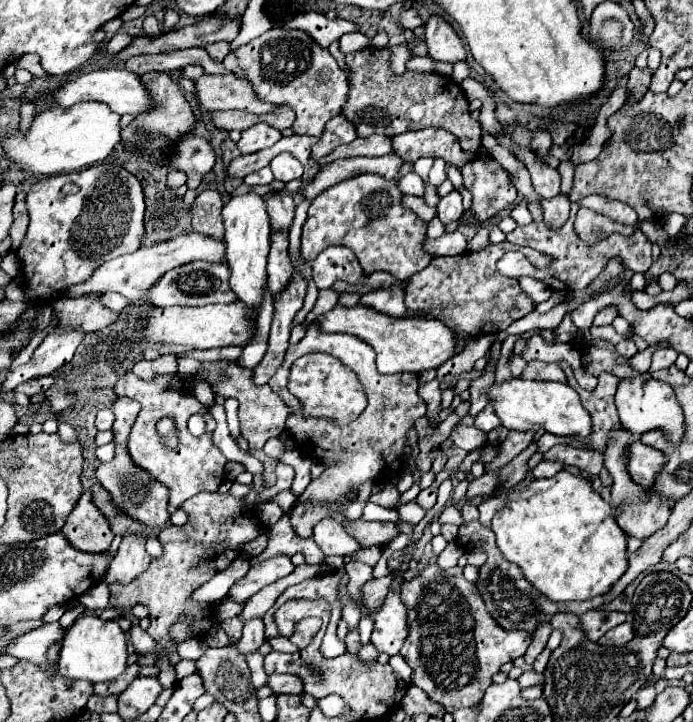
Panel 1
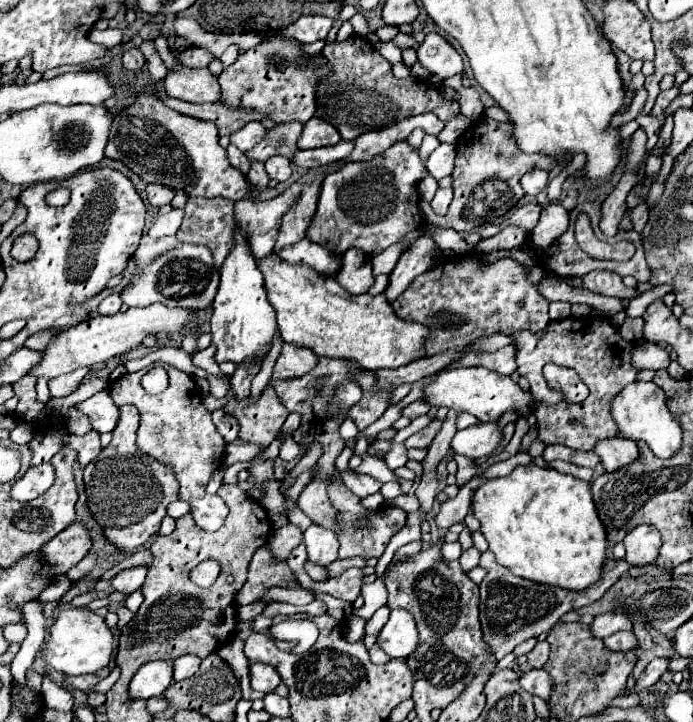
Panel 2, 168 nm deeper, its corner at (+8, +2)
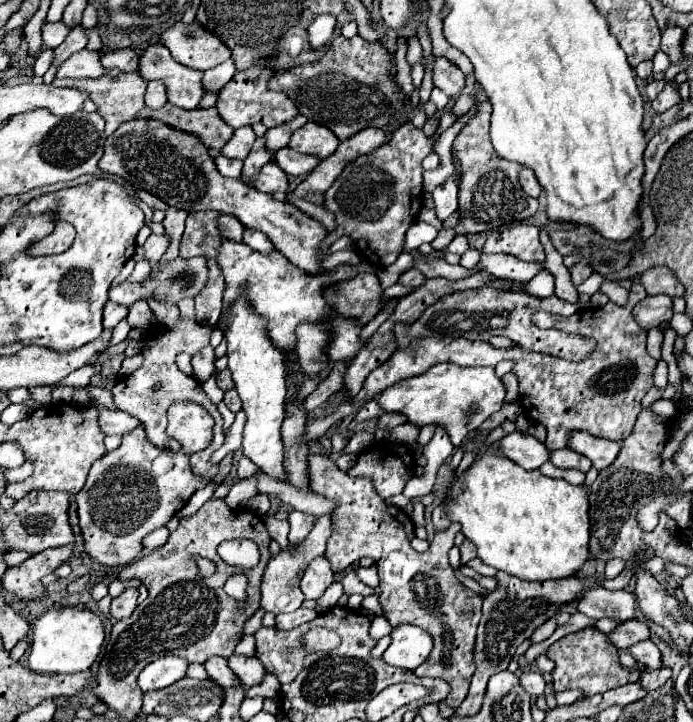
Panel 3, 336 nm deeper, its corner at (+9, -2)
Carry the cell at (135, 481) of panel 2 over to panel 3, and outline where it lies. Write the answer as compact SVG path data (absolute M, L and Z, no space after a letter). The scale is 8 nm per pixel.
M138 426L134 432L126 434L122 438L122 446L114 452L108 452L104 460L96 460L90 468L88 480L84 488L76 496L76 512L78 512L78 524L84 538L84 550L86 554L104 564L104 566L124 566L130 564L130 560L138 558L142 552L142 538L156 528L166 526L166 522L186 506L186 502L192 498L192 494L200 488L204 488L210 482L206 476L196 476L190 470L188 454L184 452L172 452L156 448L148 438L142 426Z

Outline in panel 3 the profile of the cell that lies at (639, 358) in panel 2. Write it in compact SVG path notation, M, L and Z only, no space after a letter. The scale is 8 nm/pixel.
M662 360L658 362L656 372L654 372L654 386L660 388L660 390L664 390L668 386L668 368L666 368L666 364Z

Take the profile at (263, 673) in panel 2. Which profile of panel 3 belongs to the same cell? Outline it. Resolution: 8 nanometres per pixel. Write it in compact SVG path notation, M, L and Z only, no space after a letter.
M232 654L228 658L228 666L246 688L262 682L262 678L266 674L266 670L262 668L262 662L258 658L248 658L248 656L240 656L240 654Z

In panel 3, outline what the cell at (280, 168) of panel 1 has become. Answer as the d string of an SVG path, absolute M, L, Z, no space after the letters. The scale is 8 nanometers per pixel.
M268 162L266 166L262 166L262 170L258 172L256 180L250 182L250 186L268 194L288 192L288 178L282 168L278 168L274 162Z

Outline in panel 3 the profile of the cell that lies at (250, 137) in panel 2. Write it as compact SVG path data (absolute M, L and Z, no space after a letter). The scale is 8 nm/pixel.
M244 126L240 130L234 130L232 138L228 140L228 144L222 148L222 154L228 156L228 158L238 158L238 160L244 160L252 148L256 140L256 134L250 126Z

